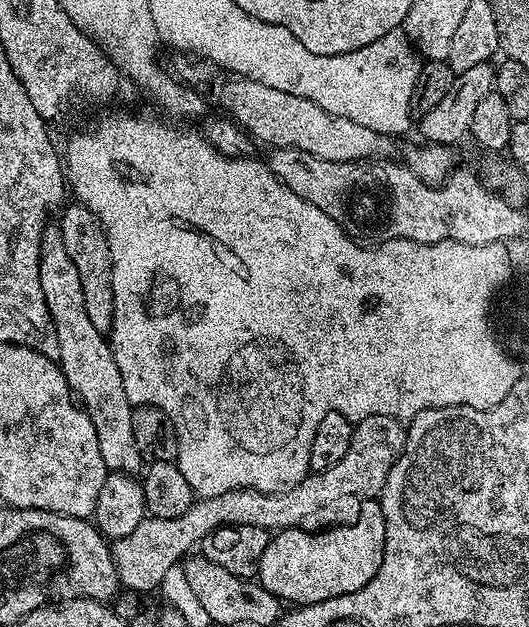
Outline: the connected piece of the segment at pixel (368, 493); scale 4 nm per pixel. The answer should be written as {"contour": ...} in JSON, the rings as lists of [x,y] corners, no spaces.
{"contour":[[[390,416],[363,418],[354,423],[351,446],[347,449],[347,454],[343,454],[343,458],[339,458],[339,462],[335,462],[335,466],[331,466],[327,470],[310,472],[308,476],[303,478],[303,482],[291,486],[291,490],[286,492],[260,492],[254,488],[236,488],[227,494],[194,499],[192,506],[183,514],[179,514],[179,518],[155,518],[146,515],[145,520],[139,522],[139,526],[135,526],[135,530],[131,530],[131,534],[112,541],[113,561],[115,562],[120,587],[131,592],[156,593],[160,589],[163,577],[167,575],[167,570],[178,567],[182,560],[200,545],[201,540],[207,538],[207,534],[211,534],[217,528],[222,528],[228,524],[259,526],[266,530],[296,528],[306,523],[304,521],[305,517],[313,516],[316,512],[321,512],[324,508],[329,508],[332,504],[347,499],[348,496],[380,497],[381,488],[387,482],[387,474],[391,474],[391,466],[395,466],[395,462],[405,452],[406,435],[406,425]]]}

